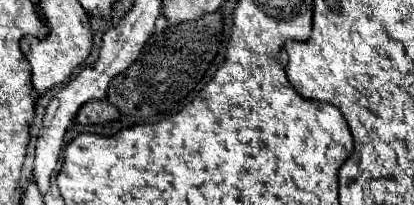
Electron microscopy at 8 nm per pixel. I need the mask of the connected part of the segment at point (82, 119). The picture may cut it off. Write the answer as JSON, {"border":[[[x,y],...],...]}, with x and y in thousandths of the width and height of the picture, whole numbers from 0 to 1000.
{"border":[[[222,493],[208,502],[188,561],[184,561],[184,600],[188,610],[256,610],[266,590],[280,590],[290,571],[285,532],[261,512],[261,493]]]}

